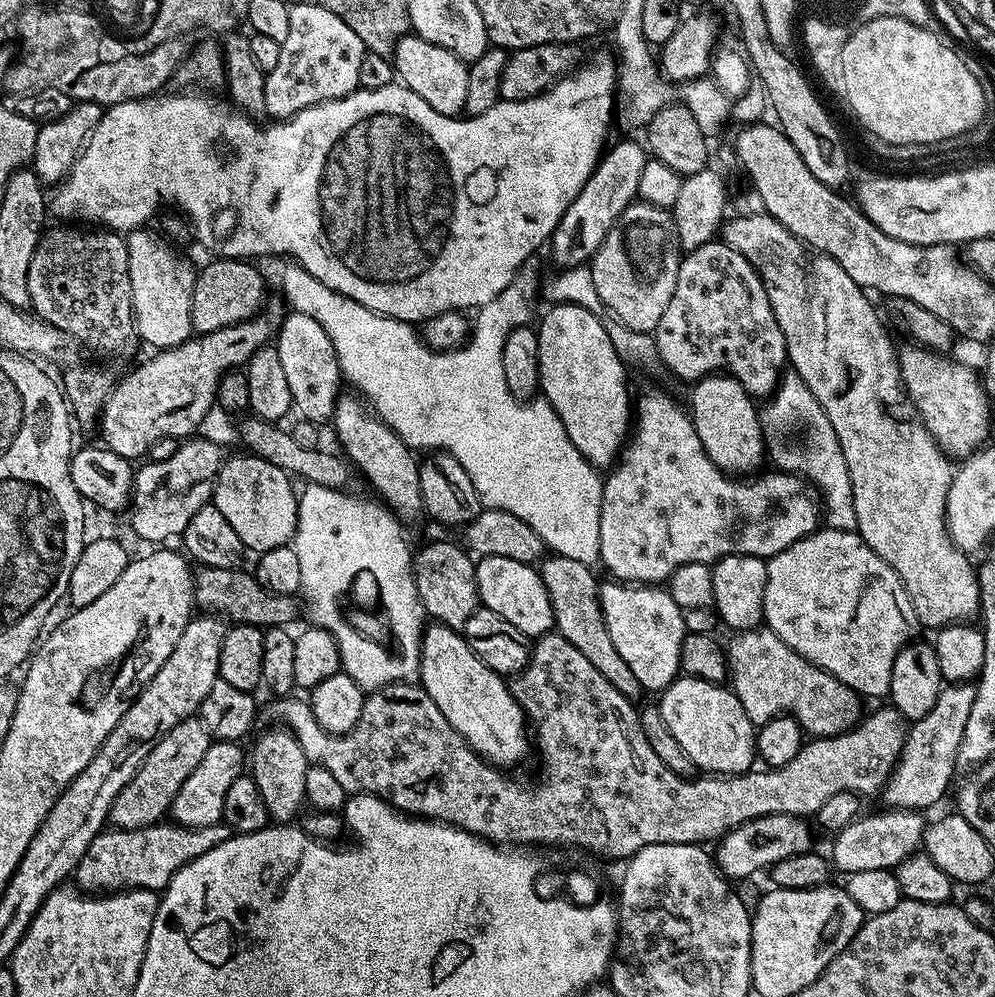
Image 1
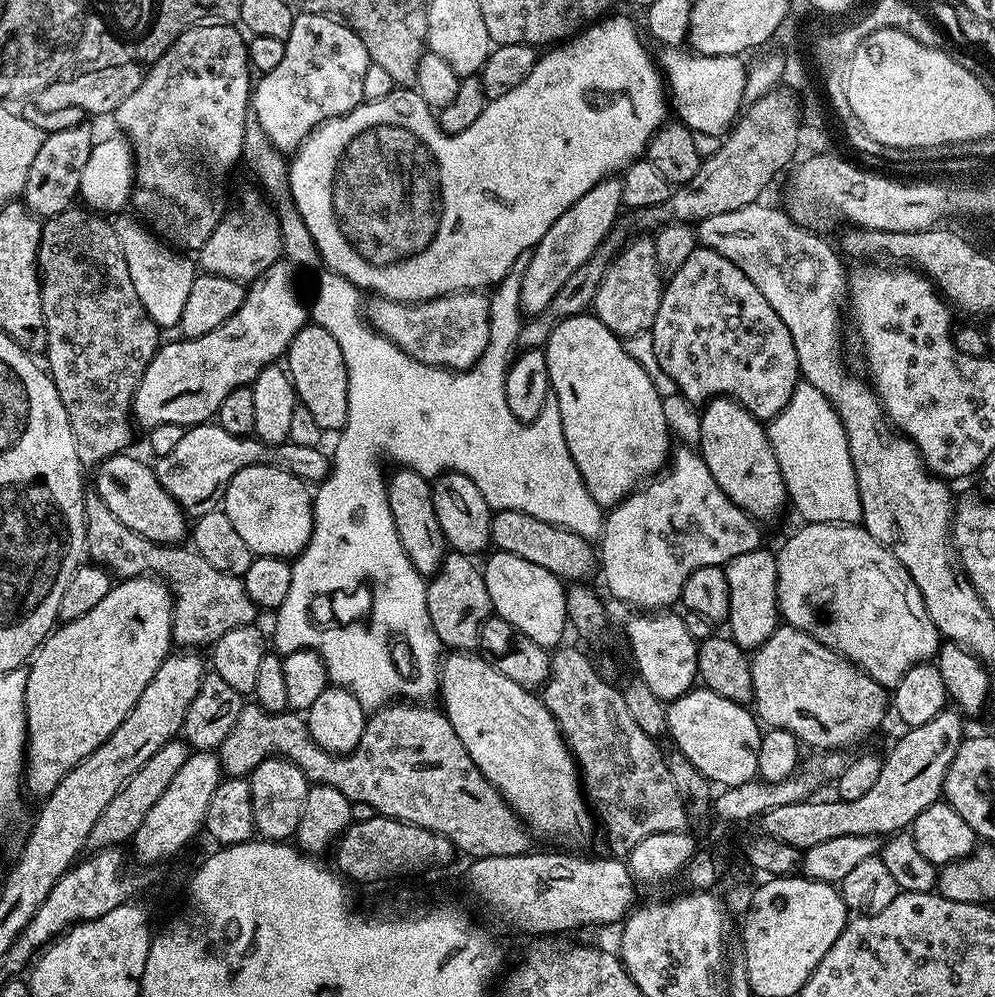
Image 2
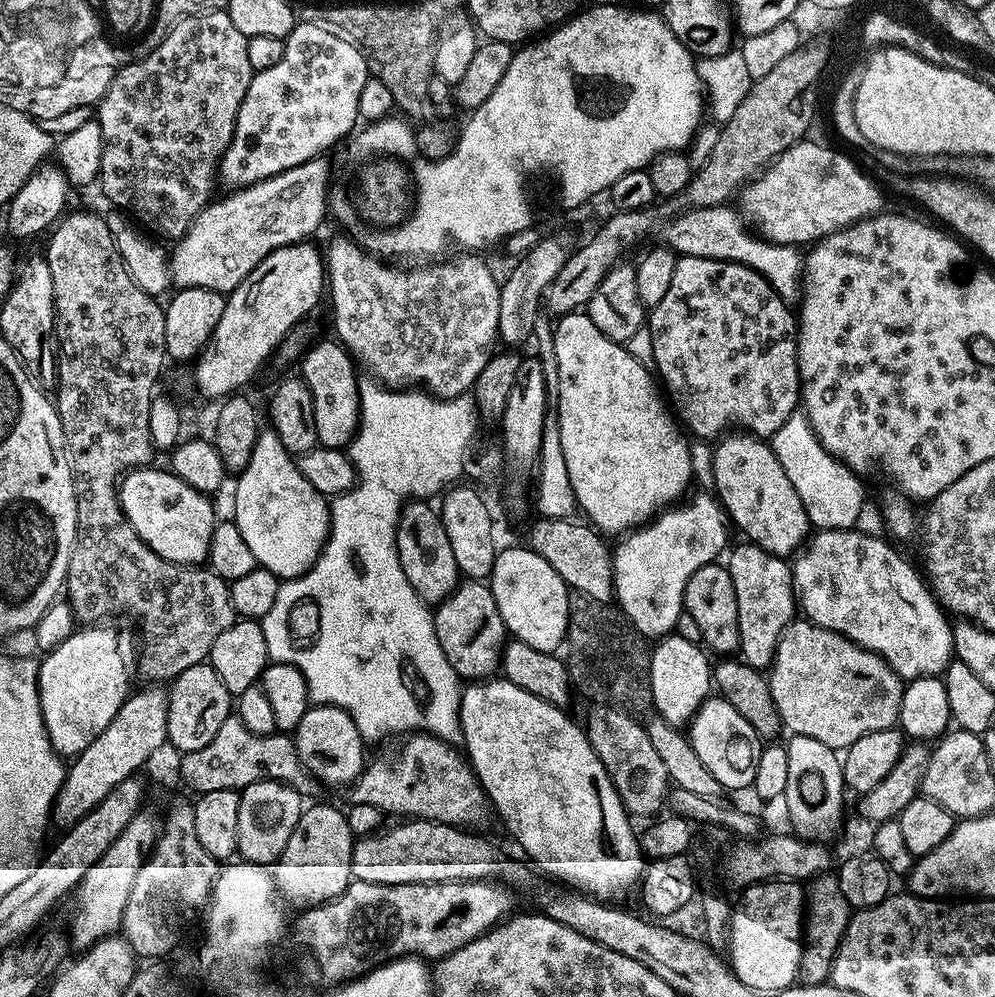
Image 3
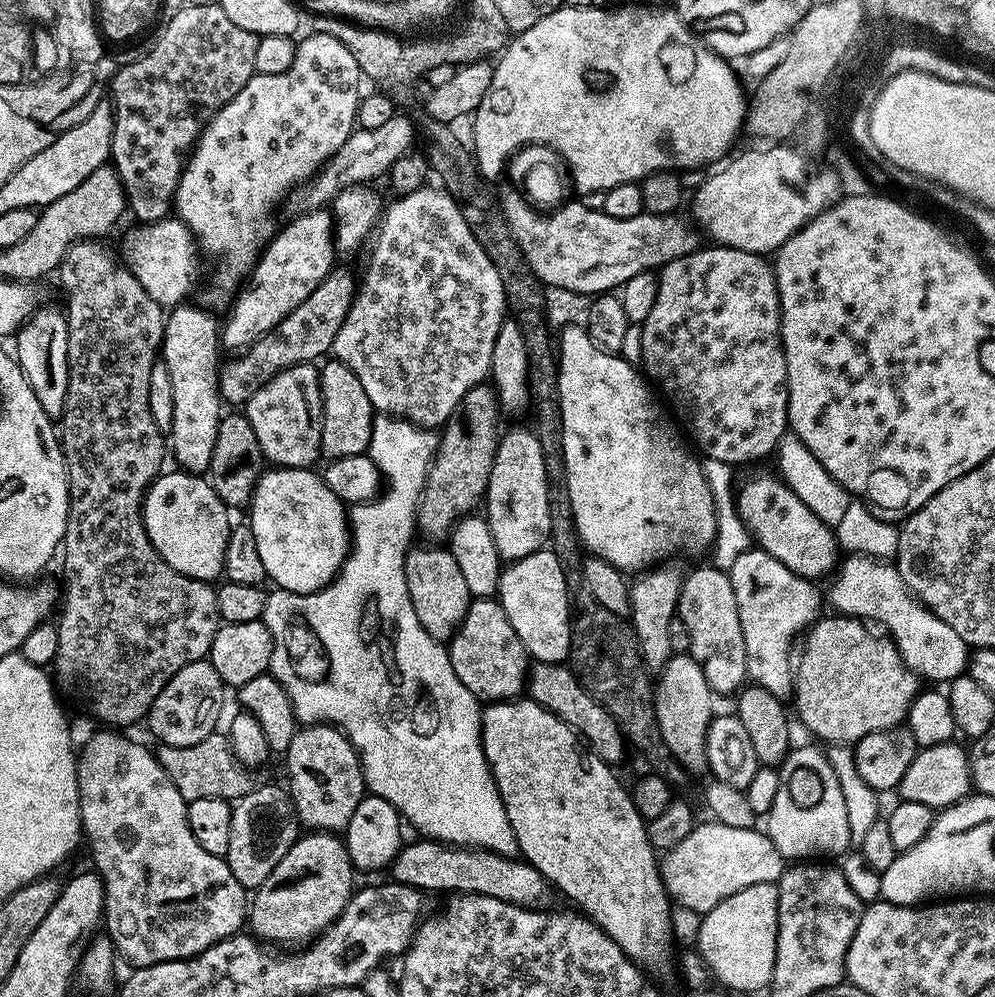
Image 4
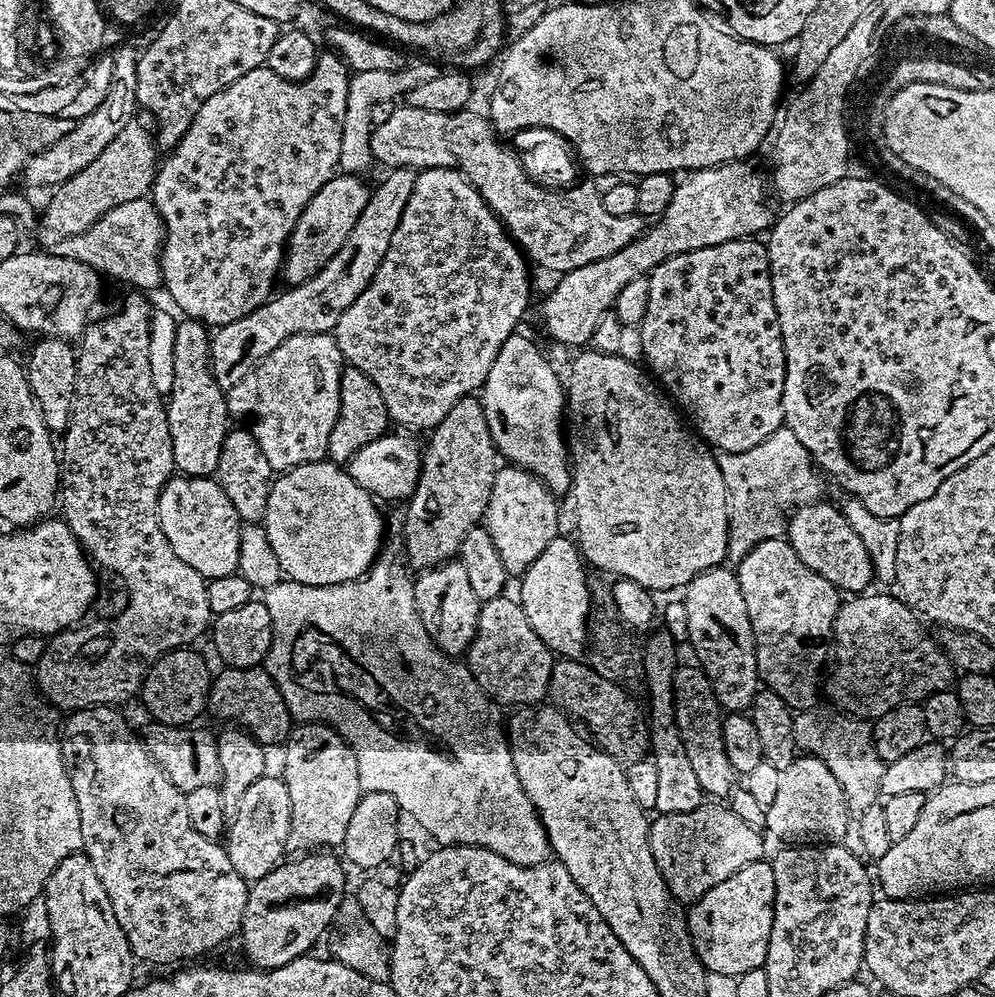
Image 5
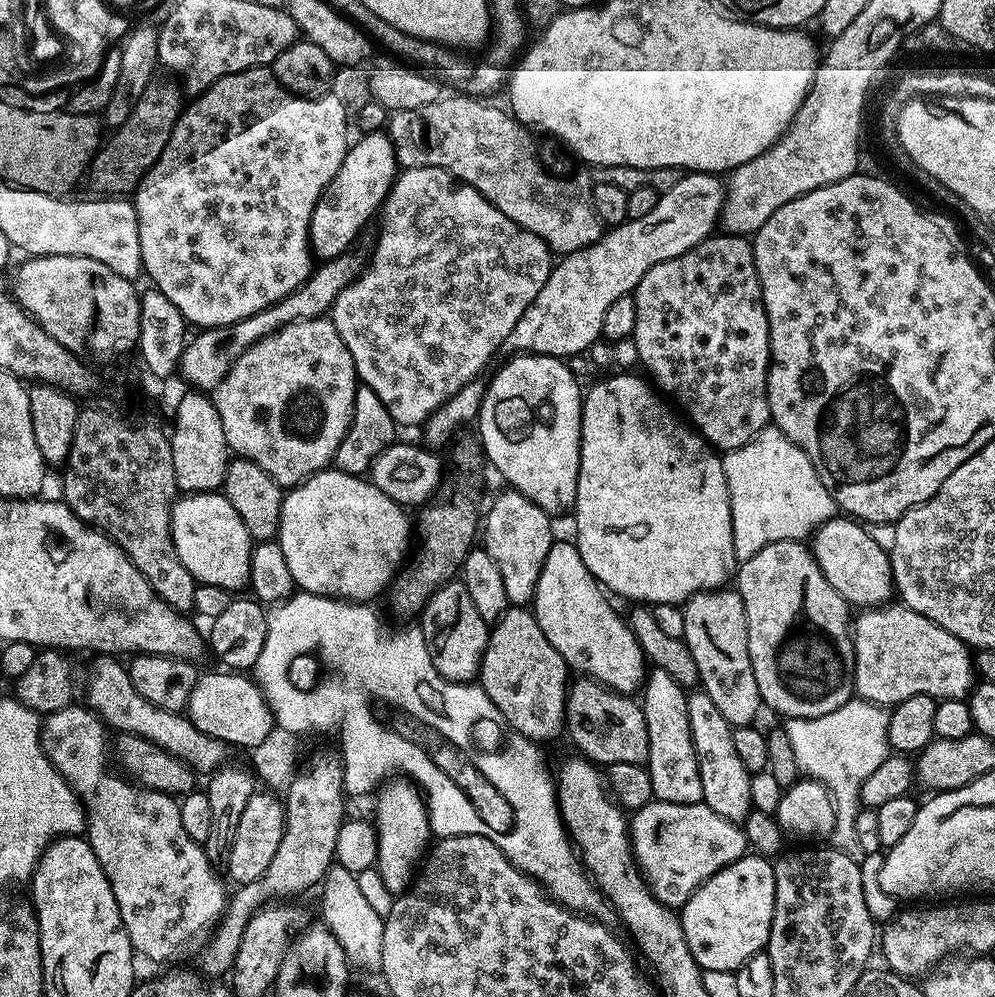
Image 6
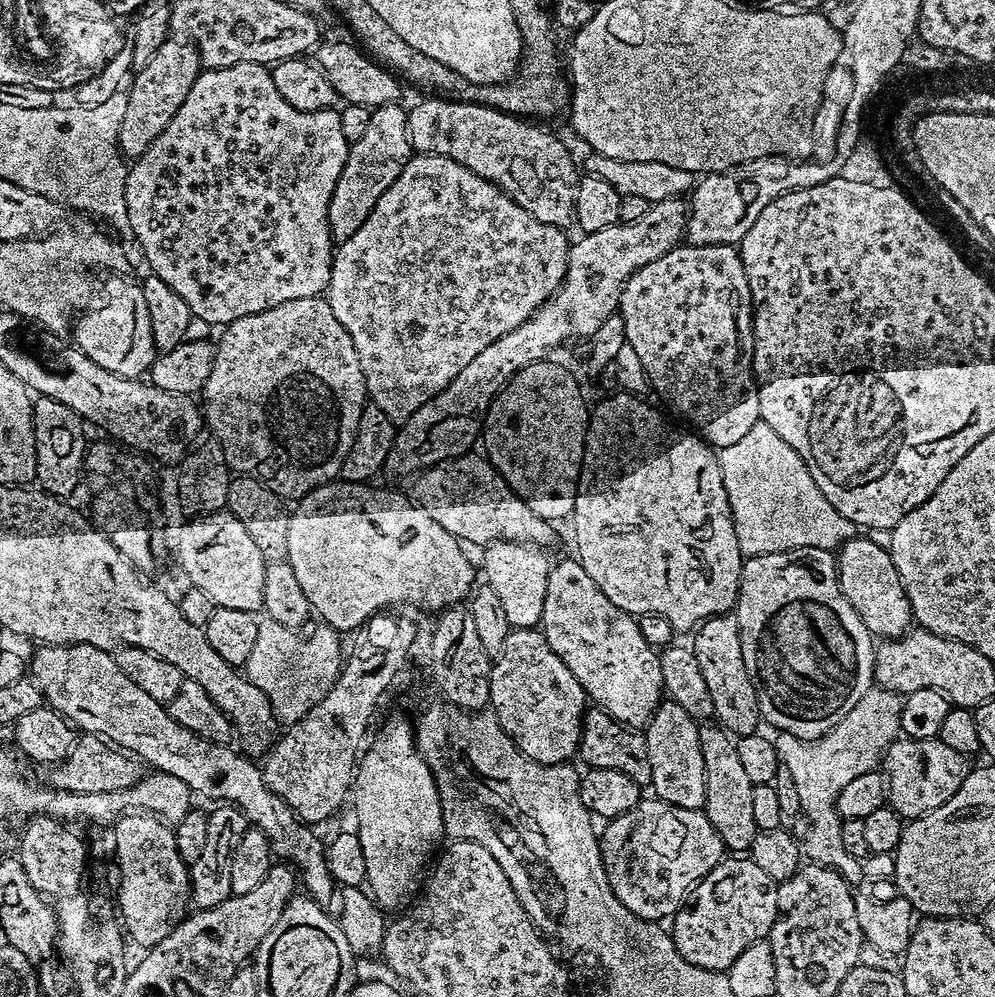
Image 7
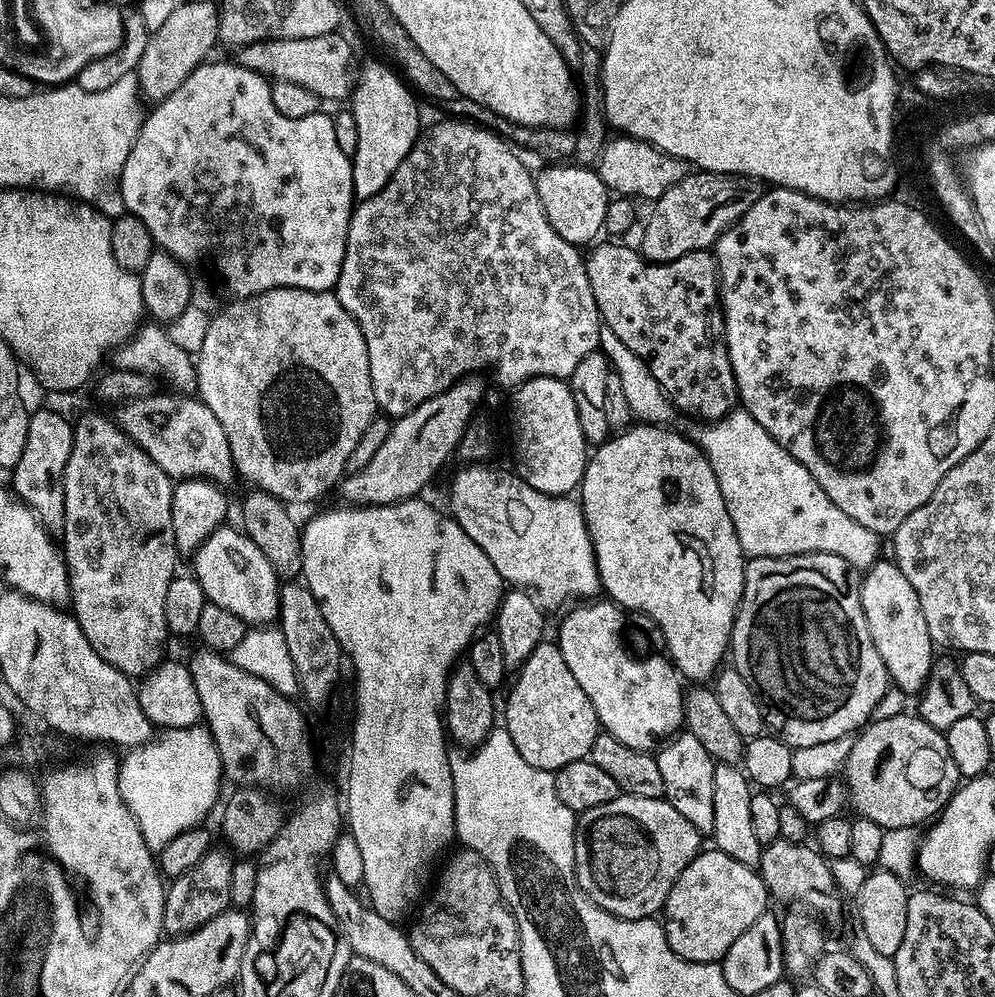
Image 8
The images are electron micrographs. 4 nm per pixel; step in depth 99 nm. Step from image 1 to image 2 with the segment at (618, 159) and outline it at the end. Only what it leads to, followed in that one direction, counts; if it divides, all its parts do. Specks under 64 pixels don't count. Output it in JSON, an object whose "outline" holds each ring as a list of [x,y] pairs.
{"outline":[[[619,175],[607,176],[600,180],[598,186],[586,190],[578,202],[542,238],[532,249],[528,257],[528,265],[522,274],[522,290],[520,291],[520,310],[529,317],[539,316],[548,311],[550,298],[562,290],[563,284],[592,257],[600,248],[600,243],[617,225],[616,215],[622,212],[622,182]]]}

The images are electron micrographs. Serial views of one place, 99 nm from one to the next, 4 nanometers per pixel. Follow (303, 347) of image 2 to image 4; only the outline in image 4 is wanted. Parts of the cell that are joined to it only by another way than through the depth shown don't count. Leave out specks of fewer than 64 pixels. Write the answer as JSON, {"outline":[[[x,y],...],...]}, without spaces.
{"outline":[[[329,359],[320,373],[320,454],[328,460],[343,456],[363,456],[372,437],[374,409],[362,382],[349,364]]]}

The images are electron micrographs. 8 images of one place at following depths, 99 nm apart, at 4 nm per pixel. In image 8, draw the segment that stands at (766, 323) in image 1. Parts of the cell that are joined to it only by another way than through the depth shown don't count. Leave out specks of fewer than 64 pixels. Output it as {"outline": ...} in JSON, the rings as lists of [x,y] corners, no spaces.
{"outline":[[[624,242],[608,243],[612,244],[597,243],[595,247],[591,249],[593,252],[590,254],[587,253],[584,261],[586,274],[590,278],[590,290],[594,294],[594,302],[600,311],[603,327],[614,330],[614,334],[618,334],[618,338],[622,338],[622,342],[627,348],[634,350],[634,354],[638,354],[644,359],[646,366],[650,370],[650,374],[654,374],[658,386],[662,386],[662,390],[667,394],[668,399],[672,401],[677,413],[685,412],[688,416],[697,416],[697,421],[700,422],[715,422],[727,416],[729,412],[737,407],[738,397],[736,394],[734,370],[730,366],[728,347],[726,346],[726,338],[724,337],[724,306],[720,303],[720,272],[716,269],[715,255],[708,250],[691,252],[677,260],[654,264],[645,260],[635,247],[627,248]]]}

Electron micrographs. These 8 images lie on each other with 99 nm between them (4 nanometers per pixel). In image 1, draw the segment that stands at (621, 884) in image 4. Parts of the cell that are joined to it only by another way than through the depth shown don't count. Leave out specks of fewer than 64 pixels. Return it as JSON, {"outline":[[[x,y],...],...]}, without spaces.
{"outline":[[[435,622],[429,623],[424,629],[424,635],[420,638],[420,678],[418,681],[420,687],[426,690],[426,694],[430,694],[430,698],[434,698],[434,706],[438,706],[438,710],[442,710],[442,714],[446,718],[446,722],[450,722],[450,726],[454,726],[454,730],[458,730],[458,734],[464,736],[464,741],[475,750],[479,756],[483,756],[489,764],[496,765],[501,770],[512,770],[515,764],[520,764],[527,754],[528,748],[530,752],[530,728],[526,723],[524,711],[520,709],[520,703],[514,698],[509,681],[505,677],[498,675],[494,670],[490,670],[490,666],[486,666],[482,662],[482,658],[478,658],[478,654],[474,654],[474,650],[470,650],[470,646],[464,640],[463,635],[457,629],[448,628],[445,624]]]}

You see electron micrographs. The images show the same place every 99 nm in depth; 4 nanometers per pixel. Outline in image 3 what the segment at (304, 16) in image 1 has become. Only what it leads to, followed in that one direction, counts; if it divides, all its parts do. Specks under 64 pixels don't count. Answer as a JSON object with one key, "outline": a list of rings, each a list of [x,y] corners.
{"outline":[[[297,23],[284,40],[282,62],[253,75],[246,98],[242,98],[242,106],[238,110],[232,141],[218,165],[219,183],[224,183],[225,189],[239,190],[282,170],[304,164],[316,156],[324,156],[327,148],[334,147],[340,139],[341,143],[357,127],[358,97],[369,78],[366,62],[355,44],[319,26]]]}

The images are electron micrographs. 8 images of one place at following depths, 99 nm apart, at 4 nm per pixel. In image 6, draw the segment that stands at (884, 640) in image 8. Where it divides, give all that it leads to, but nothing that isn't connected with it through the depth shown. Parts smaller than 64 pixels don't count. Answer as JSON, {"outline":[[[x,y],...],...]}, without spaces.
{"outline":[[[833,518],[816,529],[810,540],[812,554],[815,556],[822,574],[826,578],[826,582],[830,582],[830,586],[834,586],[834,590],[838,590],[838,594],[843,600],[847,600],[849,605],[856,607],[857,604],[857,609],[860,610],[887,601],[889,599],[887,596],[890,594],[893,595],[894,592],[892,562],[889,553],[886,551],[885,545],[883,548],[867,531],[871,532],[863,523],[857,522],[855,519]]]}

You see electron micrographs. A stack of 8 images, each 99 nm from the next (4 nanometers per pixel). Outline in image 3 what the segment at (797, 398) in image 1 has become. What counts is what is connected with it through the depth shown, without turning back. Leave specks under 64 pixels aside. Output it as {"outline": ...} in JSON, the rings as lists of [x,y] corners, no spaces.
{"outline":[[[803,411],[792,412],[790,418],[786,418],[786,422],[782,422],[782,426],[778,426],[776,433],[770,437],[770,443],[782,470],[786,470],[786,478],[790,478],[798,498],[802,498],[802,506],[806,506],[808,522],[813,529],[852,530],[859,525],[856,523],[864,512],[861,477],[825,450]]]}

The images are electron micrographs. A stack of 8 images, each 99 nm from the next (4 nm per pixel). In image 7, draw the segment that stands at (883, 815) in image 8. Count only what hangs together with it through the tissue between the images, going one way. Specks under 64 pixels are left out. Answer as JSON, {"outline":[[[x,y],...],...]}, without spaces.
{"outline":[[[897,738],[888,745],[882,756],[882,768],[888,776],[886,784],[892,787],[892,796],[897,800],[901,817],[915,818],[941,808],[962,786],[970,771],[965,753],[943,744],[939,738],[930,740],[909,740]]]}

